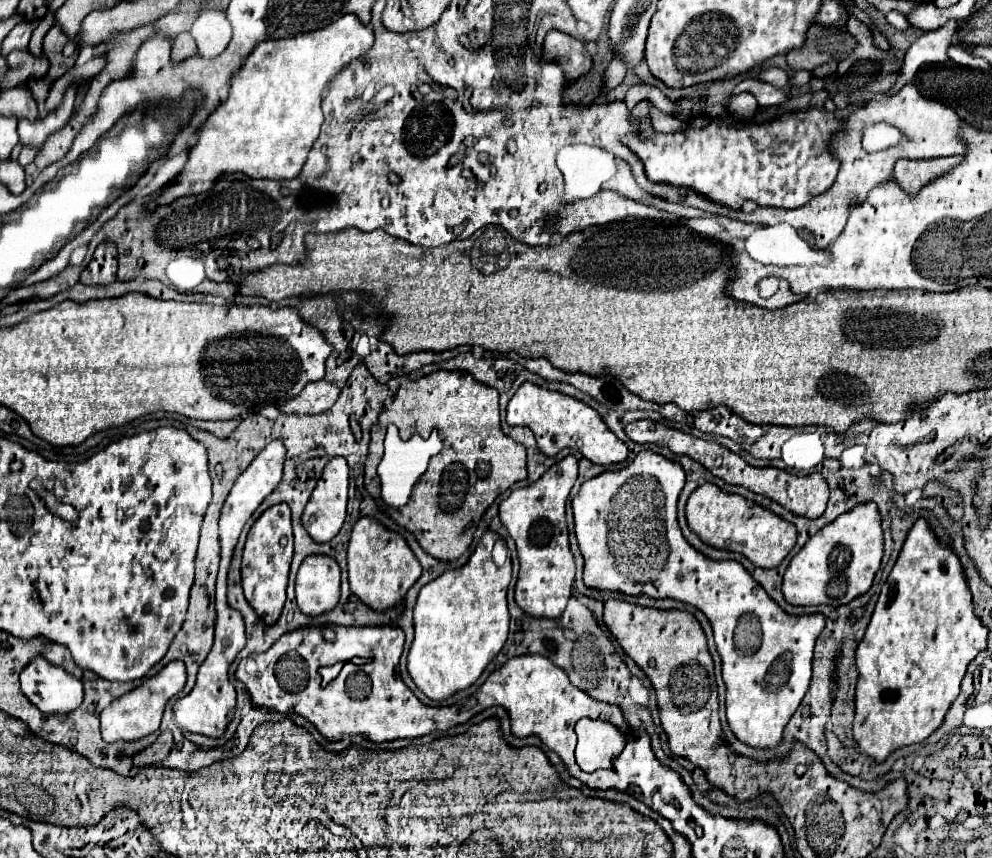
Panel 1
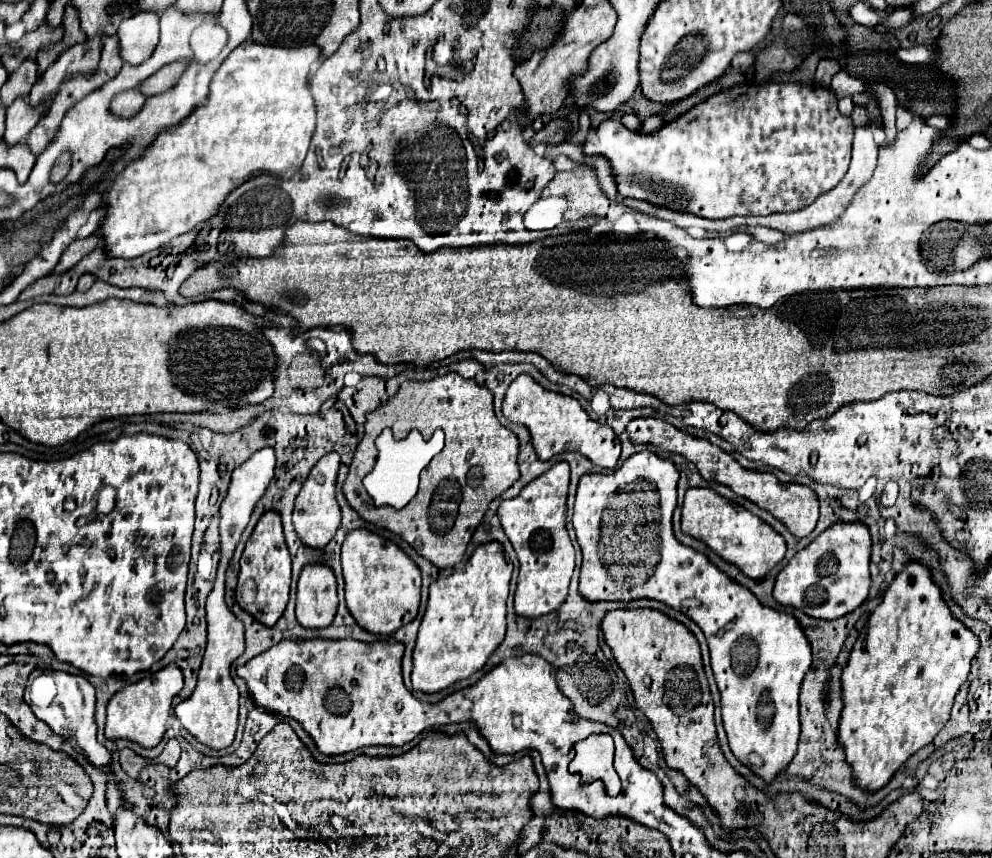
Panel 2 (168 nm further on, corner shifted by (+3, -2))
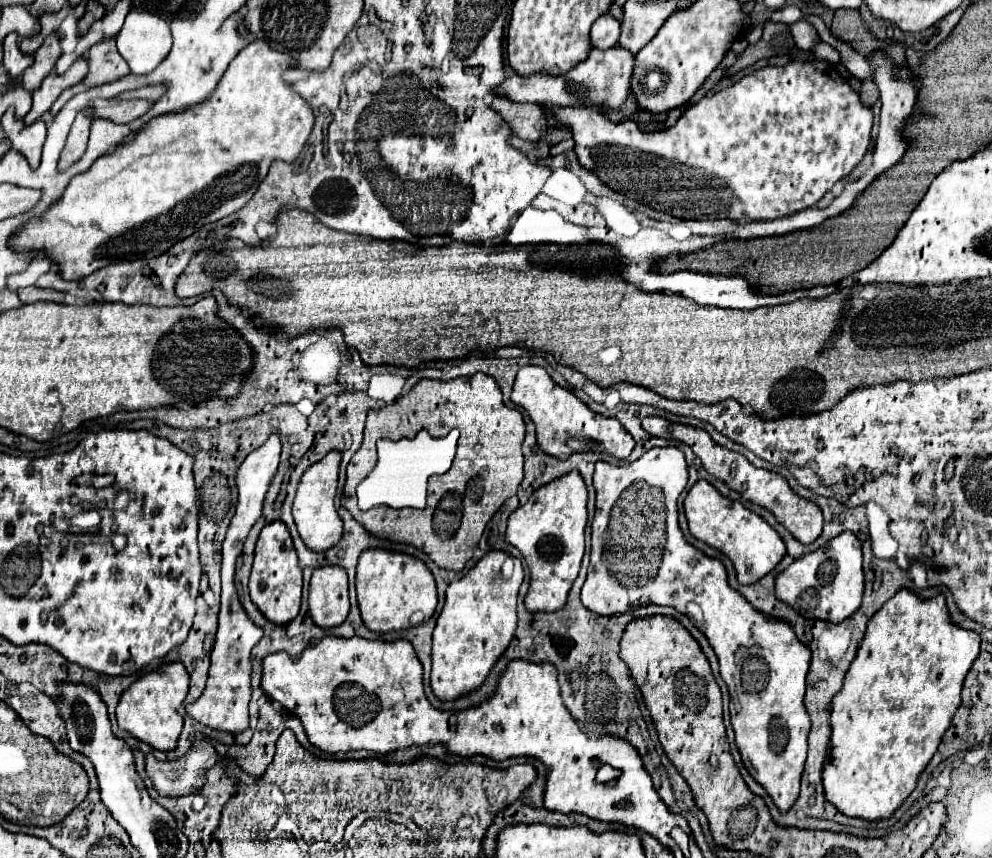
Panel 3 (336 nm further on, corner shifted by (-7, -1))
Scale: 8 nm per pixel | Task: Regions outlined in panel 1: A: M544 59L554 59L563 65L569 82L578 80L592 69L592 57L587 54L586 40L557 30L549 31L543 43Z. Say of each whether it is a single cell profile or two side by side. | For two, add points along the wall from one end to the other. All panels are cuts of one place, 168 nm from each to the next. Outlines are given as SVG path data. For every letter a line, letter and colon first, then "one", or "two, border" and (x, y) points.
A: one

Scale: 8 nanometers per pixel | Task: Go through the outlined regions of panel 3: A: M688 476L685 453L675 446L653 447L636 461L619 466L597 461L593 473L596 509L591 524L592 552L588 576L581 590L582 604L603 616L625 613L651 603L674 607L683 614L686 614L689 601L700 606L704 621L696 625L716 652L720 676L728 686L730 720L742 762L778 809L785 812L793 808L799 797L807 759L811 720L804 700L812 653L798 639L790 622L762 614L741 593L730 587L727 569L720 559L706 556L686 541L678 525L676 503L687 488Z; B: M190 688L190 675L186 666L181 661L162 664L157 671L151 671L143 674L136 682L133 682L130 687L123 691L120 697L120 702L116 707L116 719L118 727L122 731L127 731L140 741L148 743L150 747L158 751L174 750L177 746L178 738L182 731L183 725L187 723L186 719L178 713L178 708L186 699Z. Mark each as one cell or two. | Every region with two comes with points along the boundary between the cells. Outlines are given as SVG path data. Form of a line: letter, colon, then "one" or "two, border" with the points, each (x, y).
A: one
B: one

